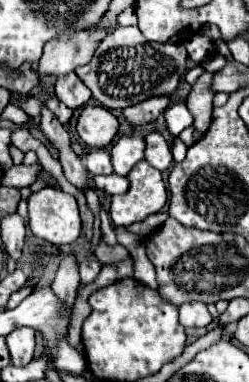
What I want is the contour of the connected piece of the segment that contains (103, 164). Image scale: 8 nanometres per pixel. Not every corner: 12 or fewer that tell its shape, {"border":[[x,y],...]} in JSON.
{"border":[[105,149],[87,153],[85,165],[91,175],[113,173]]}

